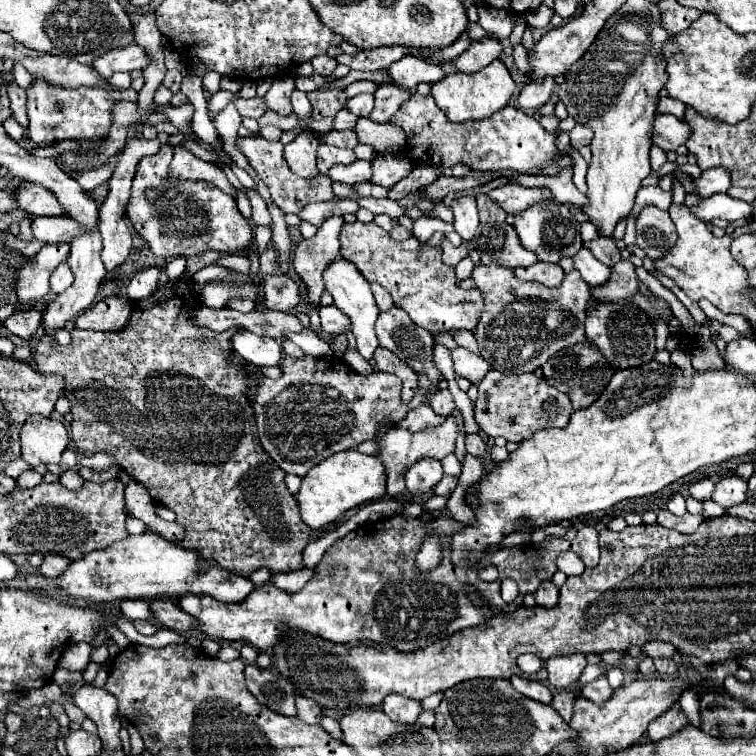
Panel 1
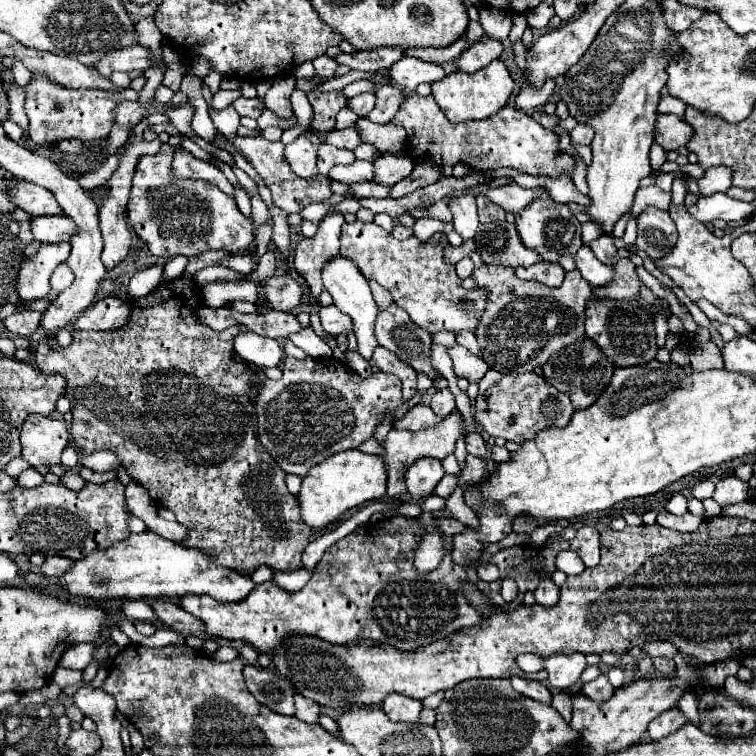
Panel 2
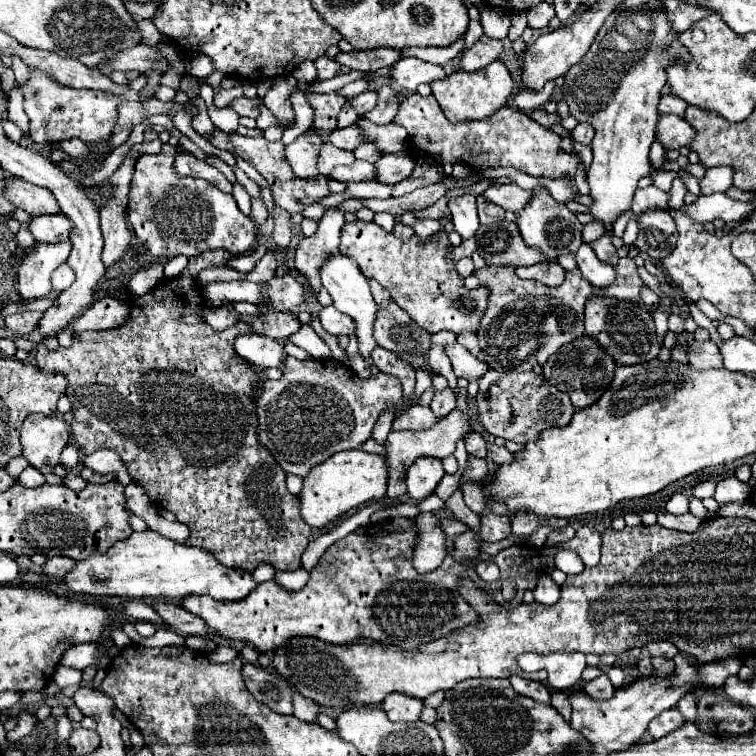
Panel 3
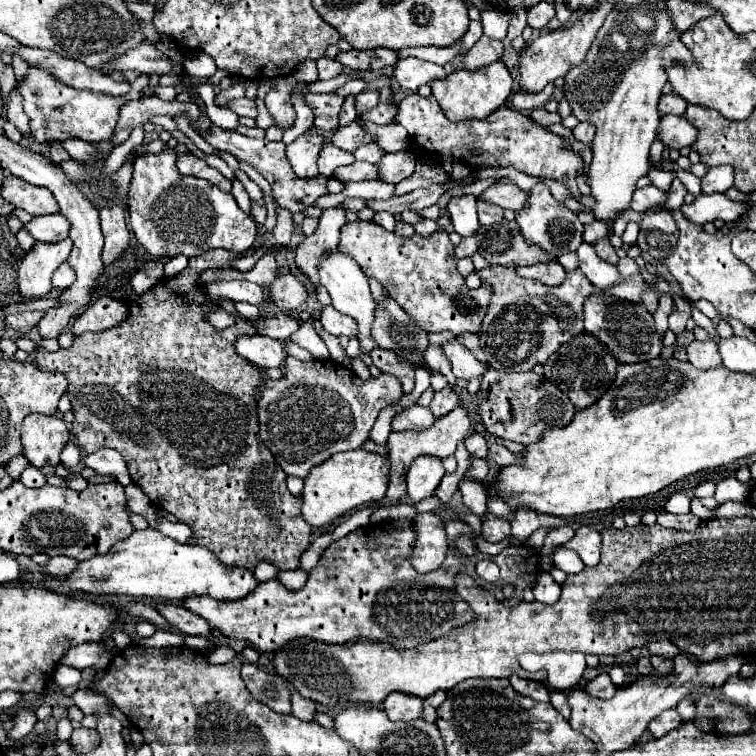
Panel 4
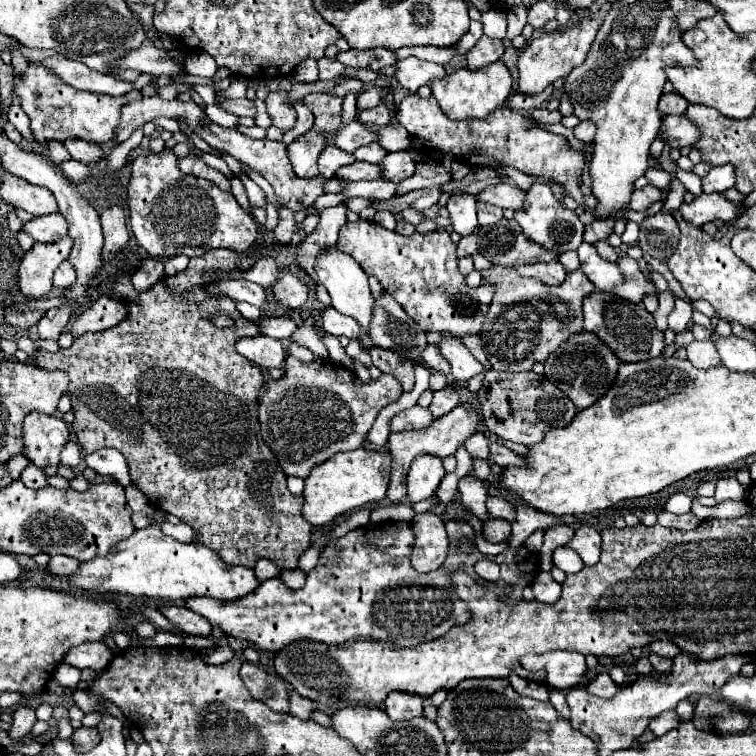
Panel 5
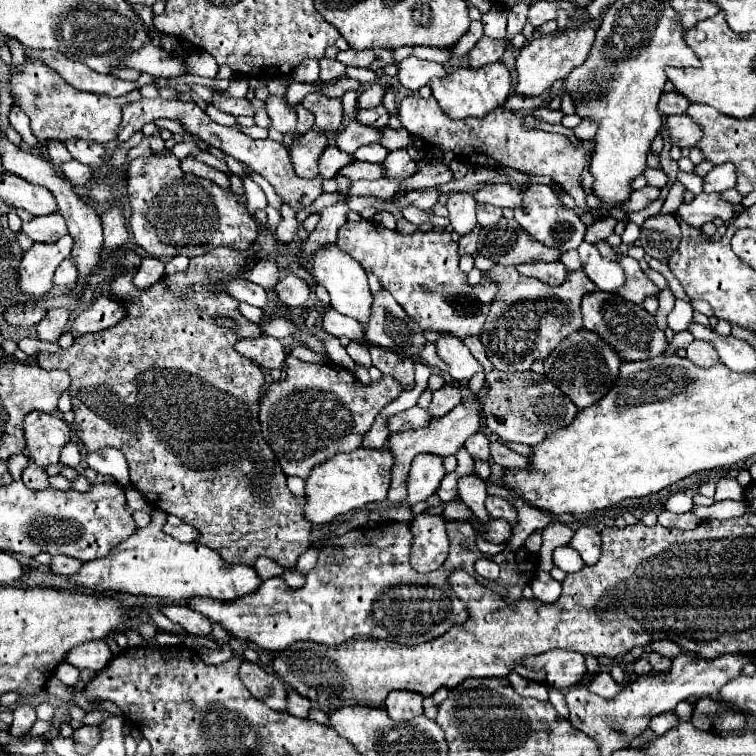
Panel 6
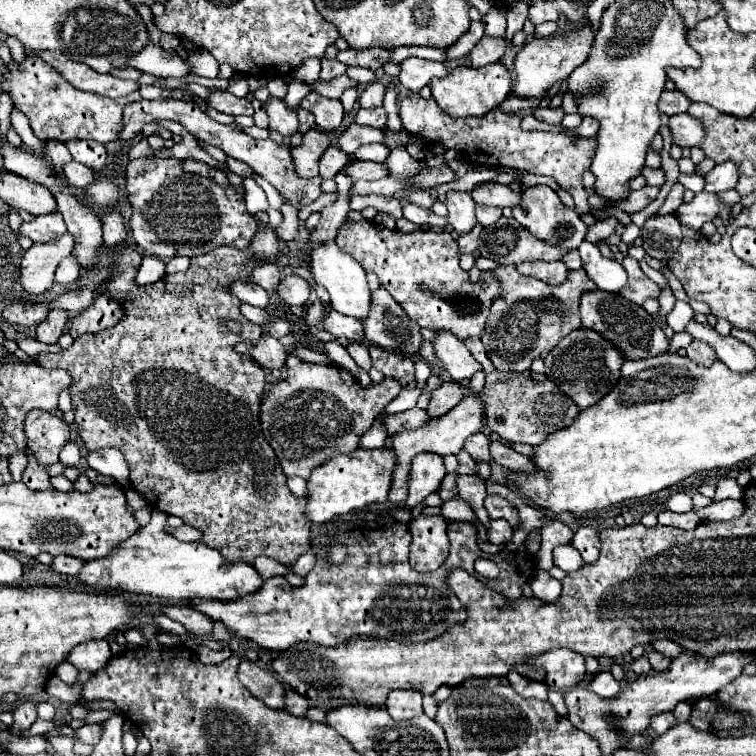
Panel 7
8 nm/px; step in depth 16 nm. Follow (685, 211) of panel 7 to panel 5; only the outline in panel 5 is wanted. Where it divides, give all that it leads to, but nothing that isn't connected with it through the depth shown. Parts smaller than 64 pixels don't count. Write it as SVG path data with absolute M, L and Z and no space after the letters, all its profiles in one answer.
M700 194L692 204L680 206L682 216L696 226L712 222L716 218L722 218L724 222L732 222L745 210L746 206L742 202L738 204L730 202L722 194Z

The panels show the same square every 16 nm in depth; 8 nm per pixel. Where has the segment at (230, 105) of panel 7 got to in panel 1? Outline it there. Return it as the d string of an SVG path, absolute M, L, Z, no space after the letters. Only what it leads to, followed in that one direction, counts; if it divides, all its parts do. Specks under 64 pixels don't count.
M254 96L254 98L250 98L250 100L238 98L238 100L236 100L236 108L238 108L238 112L240 112L242 116L248 116L248 118L258 120L258 118L264 116L264 112L268 110L268 104L266 104L264 98Z

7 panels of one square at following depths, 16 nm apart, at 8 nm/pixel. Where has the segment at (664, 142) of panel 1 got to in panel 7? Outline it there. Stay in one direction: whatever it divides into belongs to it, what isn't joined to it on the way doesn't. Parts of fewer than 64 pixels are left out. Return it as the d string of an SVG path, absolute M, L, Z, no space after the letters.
M676 114L668 118L668 128L672 134L672 144L676 146L698 146L704 138L704 132L700 128L700 122L688 114Z

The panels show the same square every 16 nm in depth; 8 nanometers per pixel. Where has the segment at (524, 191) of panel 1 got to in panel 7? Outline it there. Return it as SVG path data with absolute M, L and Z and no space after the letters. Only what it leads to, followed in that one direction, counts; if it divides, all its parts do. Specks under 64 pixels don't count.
M484 184L472 192L476 204L488 204L498 208L514 208L522 200L522 192L512 190L508 184Z

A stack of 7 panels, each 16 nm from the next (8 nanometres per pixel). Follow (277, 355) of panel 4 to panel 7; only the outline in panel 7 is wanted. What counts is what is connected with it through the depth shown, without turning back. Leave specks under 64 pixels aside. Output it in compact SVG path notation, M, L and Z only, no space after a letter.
M262 336L256 342L238 342L236 350L252 360L256 360L256 364L260 366L270 366L270 368L282 368L284 360L286 360L286 350L280 344L280 340L272 338L272 336Z

